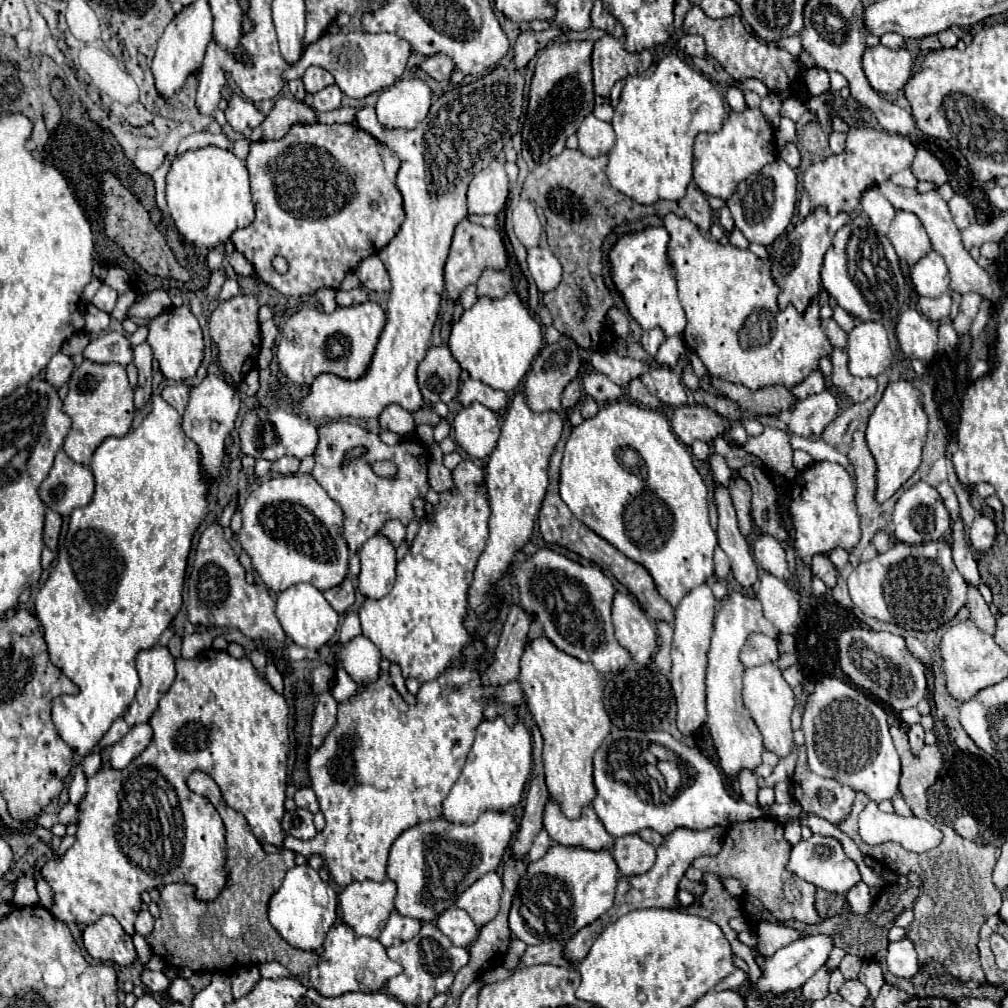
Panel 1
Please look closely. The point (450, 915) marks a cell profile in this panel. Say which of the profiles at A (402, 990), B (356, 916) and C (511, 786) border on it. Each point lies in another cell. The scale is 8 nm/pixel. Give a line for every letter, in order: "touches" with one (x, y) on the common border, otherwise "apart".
A: touches (447, 937)
B: apart
C: apart

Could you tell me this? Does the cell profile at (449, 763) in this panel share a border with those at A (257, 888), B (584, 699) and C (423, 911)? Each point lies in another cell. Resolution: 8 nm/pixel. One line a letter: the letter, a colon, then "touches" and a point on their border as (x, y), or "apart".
A: touches (289, 850)
B: touches (523, 691)
C: touches (409, 828)

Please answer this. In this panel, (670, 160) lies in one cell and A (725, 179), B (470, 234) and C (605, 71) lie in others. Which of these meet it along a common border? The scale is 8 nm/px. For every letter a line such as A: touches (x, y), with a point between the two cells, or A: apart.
A: touches (694, 140)
B: apart
C: touches (631, 75)

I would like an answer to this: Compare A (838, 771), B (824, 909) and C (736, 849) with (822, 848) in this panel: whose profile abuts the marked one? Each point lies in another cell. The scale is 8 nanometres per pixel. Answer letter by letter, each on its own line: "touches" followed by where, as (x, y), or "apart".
A: apart
B: touches (831, 892)
C: touches (796, 874)

